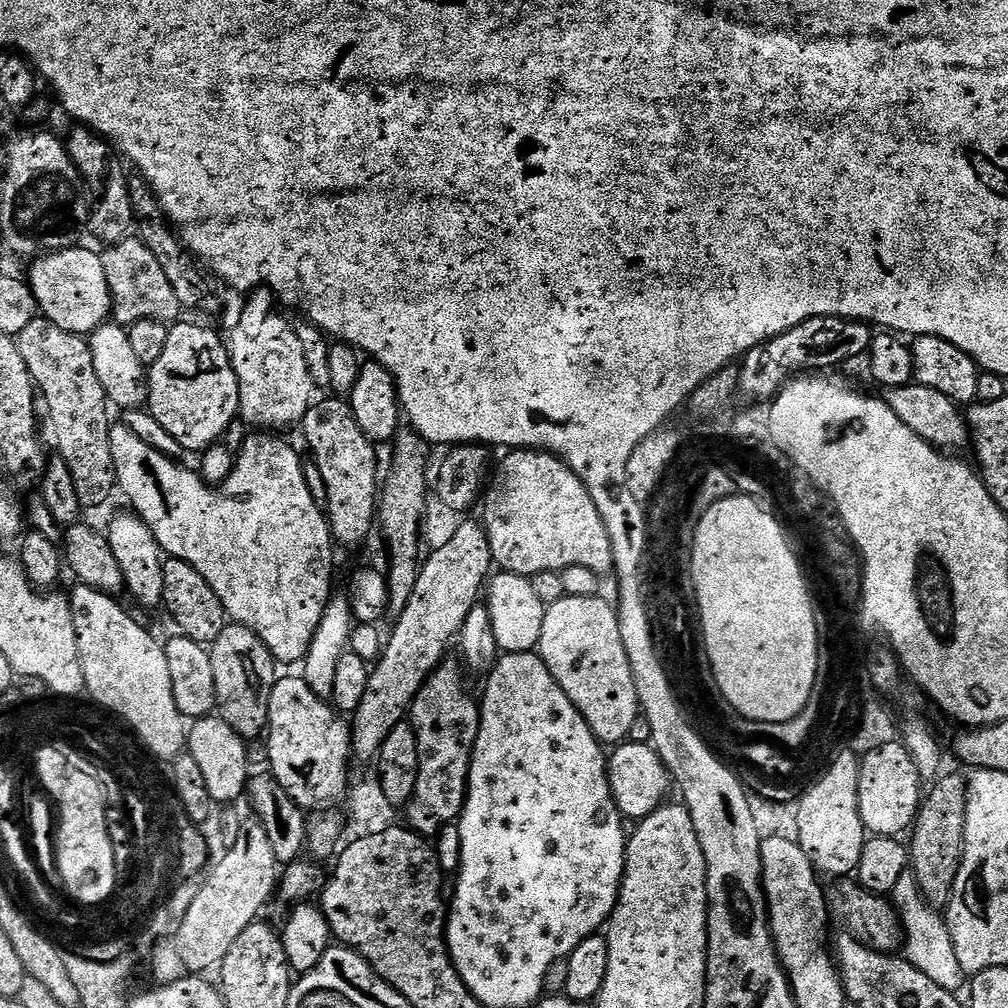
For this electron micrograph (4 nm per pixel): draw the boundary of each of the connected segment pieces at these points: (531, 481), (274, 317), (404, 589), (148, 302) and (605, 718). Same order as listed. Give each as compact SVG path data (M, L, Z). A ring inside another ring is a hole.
M513 449L504 454L502 462L495 469L491 477L489 486L484 494L482 504L484 506L484 517L482 522L487 530L488 541L490 542L493 561L503 570L518 573L522 576L531 577L534 573L564 571L567 568L580 567L594 570L601 576L606 576L613 571L613 546L610 540L609 531L606 530L605 522L598 513L598 508L594 505L594 500L590 497L589 491L577 474L567 463L551 453L539 452L531 449Z
M267 286L255 289L245 300L248 301L240 312L240 321L233 326L232 338L228 338L226 342L228 355L232 358L232 368L236 372L240 387L239 419L253 424L256 427L253 429L256 430L280 430L276 428L288 428L291 424L299 425L314 403L312 397L314 385L293 321L288 321L282 313L276 312L277 297Z
M401 430L394 437L396 453L392 456L392 470L388 478L383 479L382 489L378 494L378 528L384 531L384 540L388 543L388 612L393 617L400 616L406 610L406 602L410 602L410 594L414 594L414 586L418 586L420 571L424 568L426 549L424 545L424 516L430 497L430 476L428 480L429 445L423 436L415 430Z
M139 238L121 240L101 253L103 272L112 296L111 315L121 327L131 327L144 320L157 323L175 323L182 309L160 262L144 241ZM106 252L106 253L104 253Z
M564 596L558 602L547 605L538 654L544 659L544 665L558 686L562 686L566 698L570 698L582 718L586 718L590 730L600 739L601 744L616 746L631 737L636 717L641 715L640 703L634 690L634 674L630 674L630 662L626 658L626 646L622 646L622 634L618 634L618 617L613 605L608 605L600 596Z

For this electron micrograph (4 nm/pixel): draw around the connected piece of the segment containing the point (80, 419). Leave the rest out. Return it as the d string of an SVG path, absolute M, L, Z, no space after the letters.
M42 314L26 326L14 337L18 350L22 354L22 362L26 362L26 368L30 370L32 380L37 389L42 393L42 400L48 403L48 416L52 419L52 428L56 431L56 448L59 459L70 470L74 478L74 486L78 494L78 502L81 509L96 508L104 504L112 496L112 491L117 491L116 463L114 454L110 450L110 419L108 420L108 408L110 409L108 395L98 382L98 370L94 370L94 358L92 357L92 345L87 339L70 330L62 330L62 326L54 326Z

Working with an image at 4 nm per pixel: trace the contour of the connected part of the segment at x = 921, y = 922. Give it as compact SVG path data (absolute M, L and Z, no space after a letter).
M911 874L903 876L897 882L890 896L900 922L904 925L906 959L918 970L922 970L926 978L938 982L938 986L942 986L948 992L959 993L963 984L965 987L966 973L962 970L962 966L958 966L958 954L954 954L954 942L947 919L925 900L923 892L920 891L920 883Z

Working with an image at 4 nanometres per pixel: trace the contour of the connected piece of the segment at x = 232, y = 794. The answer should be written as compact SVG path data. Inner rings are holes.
M219 715L201 716L196 724L187 729L186 752L198 762L205 779L205 788L212 800L220 806L231 805L245 795L250 771L248 772L249 745Z

